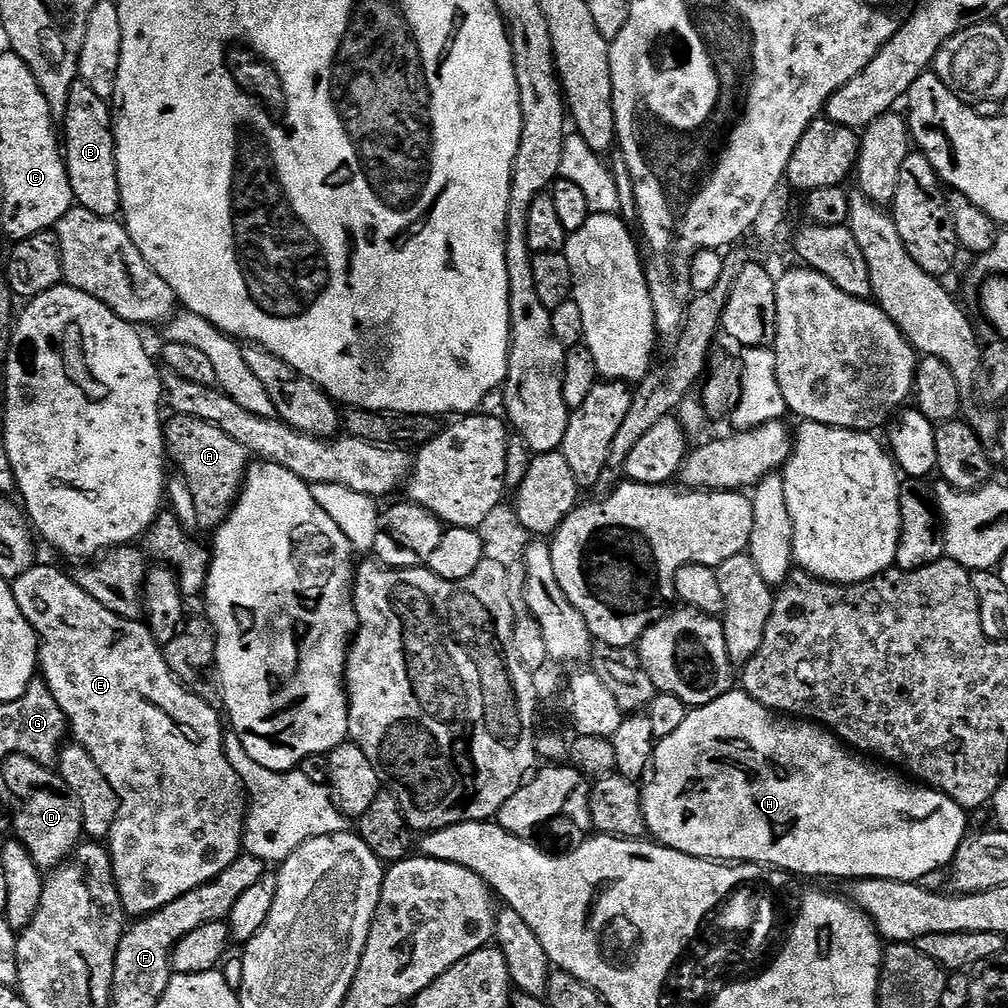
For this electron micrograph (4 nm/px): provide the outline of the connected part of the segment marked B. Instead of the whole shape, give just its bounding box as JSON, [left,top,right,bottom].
[62,82,122,217]

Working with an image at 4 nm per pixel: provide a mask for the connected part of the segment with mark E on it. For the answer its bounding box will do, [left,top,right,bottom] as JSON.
[11,562,246,917]

